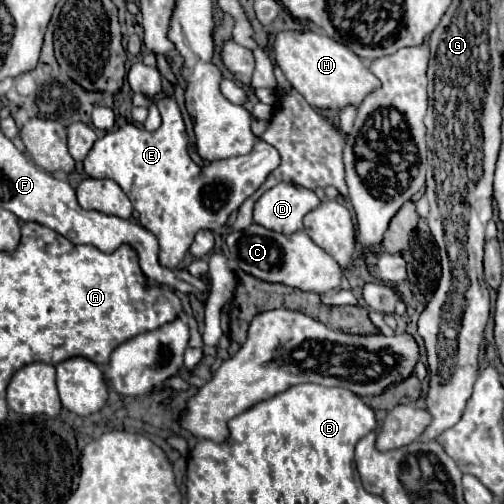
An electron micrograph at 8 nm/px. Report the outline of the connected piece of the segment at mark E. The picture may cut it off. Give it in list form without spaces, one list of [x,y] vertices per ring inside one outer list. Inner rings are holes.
[[[165,97],[165,99],[157,101],[157,107],[159,107],[159,113],[163,117],[163,123],[157,131],[149,133],[143,127],[137,127],[133,123],[125,123],[123,127],[107,133],[105,137],[95,141],[93,149],[89,151],[89,155],[83,161],[83,169],[89,177],[113,179],[125,191],[125,195],[133,203],[133,209],[139,213],[139,223],[159,239],[159,247],[161,247],[159,261],[165,267],[175,269],[179,265],[179,261],[183,259],[183,255],[189,251],[189,245],[193,243],[193,237],[199,229],[211,229],[213,231],[213,229],[225,225],[229,215],[249,195],[253,195],[263,185],[267,175],[279,165],[279,153],[269,143],[263,143],[259,139],[259,143],[253,147],[253,151],[249,155],[221,159],[221,161],[205,163],[201,167],[201,165],[193,163],[193,159],[189,157],[185,124],[175,99]]]

